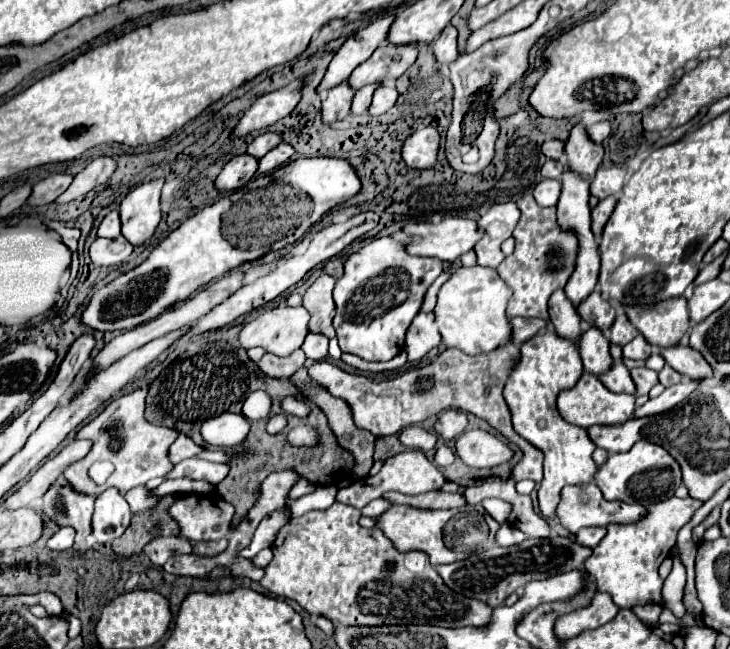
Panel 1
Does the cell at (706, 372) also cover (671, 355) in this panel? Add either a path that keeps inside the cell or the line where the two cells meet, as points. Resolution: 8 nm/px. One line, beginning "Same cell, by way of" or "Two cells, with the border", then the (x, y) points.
Same cell, by way of (689, 365)

